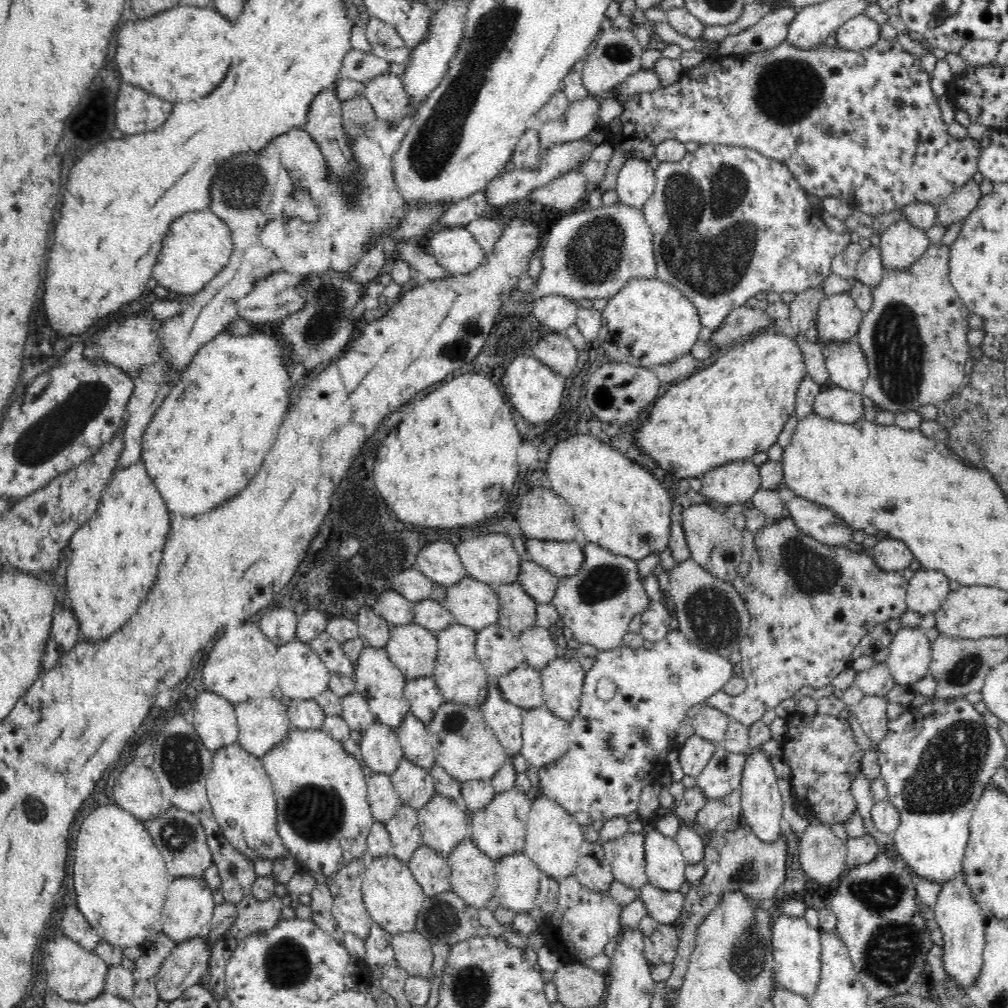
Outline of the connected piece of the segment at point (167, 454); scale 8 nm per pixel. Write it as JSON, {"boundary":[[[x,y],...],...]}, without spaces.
{"boundary":[[[266,329],[252,336],[220,334],[194,356],[182,380],[160,404],[142,436],[141,461],[148,475],[166,498],[166,507],[176,514],[202,514],[236,496],[254,478],[264,456],[278,436],[278,428],[288,410],[288,392],[292,388],[284,358],[284,343]]]}

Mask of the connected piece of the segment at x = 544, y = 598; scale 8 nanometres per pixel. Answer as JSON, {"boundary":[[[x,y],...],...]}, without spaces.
{"boundary":[[[522,559],[518,581],[537,604],[546,604],[554,598],[559,577],[534,561]]]}

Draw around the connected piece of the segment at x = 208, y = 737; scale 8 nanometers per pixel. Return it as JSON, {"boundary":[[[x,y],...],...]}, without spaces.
{"boundary":[[[206,689],[196,696],[191,709],[192,724],[208,750],[214,752],[237,742],[237,714],[226,698]]]}

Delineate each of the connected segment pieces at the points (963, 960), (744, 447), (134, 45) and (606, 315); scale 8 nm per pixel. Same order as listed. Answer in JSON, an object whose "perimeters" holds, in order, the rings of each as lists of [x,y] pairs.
{"perimeters":[[[[960,872],[954,880],[942,884],[935,906],[932,908],[938,928],[942,931],[943,962],[946,973],[952,981],[967,992],[967,988],[978,978],[983,965],[985,950],[985,921],[984,909],[976,903],[972,890],[965,880],[965,873]]],[[[772,330],[765,331],[764,333],[758,334],[751,342],[726,347],[722,352],[718,353],[718,358],[714,364],[705,370],[696,370],[689,376],[686,376],[677,385],[672,385],[670,390],[664,396],[660,396],[657,402],[647,410],[642,426],[636,431],[636,442],[638,442],[638,446],[642,446],[641,450],[644,450],[650,458],[656,460],[656,464],[660,468],[664,468],[666,472],[672,472],[676,478],[686,478],[686,476],[692,476],[692,478],[698,476],[700,478],[706,472],[718,468],[718,466],[736,461],[750,460],[754,454],[758,454],[758,452],[766,453],[772,444],[776,444],[780,432],[784,430],[784,424],[788,422],[790,416],[795,414],[798,387],[800,386],[800,382],[802,382],[802,378],[806,375],[807,370],[803,362],[801,350],[795,340],[793,340],[793,336],[784,336]]],[[[181,2],[158,16],[124,24],[116,36],[116,66],[122,80],[164,100],[204,98],[224,80],[232,66],[230,42],[234,32],[233,22],[212,6],[196,7]]],[[[656,277],[653,279],[639,278],[626,282],[626,286],[620,288],[620,292],[608,300],[601,313],[602,327],[598,339],[600,339],[600,346],[604,348],[605,354],[617,362],[626,362],[638,367],[652,368],[654,365],[668,363],[689,354],[698,341],[700,328],[702,328],[698,309],[694,307],[694,303],[674,285]]]]}

